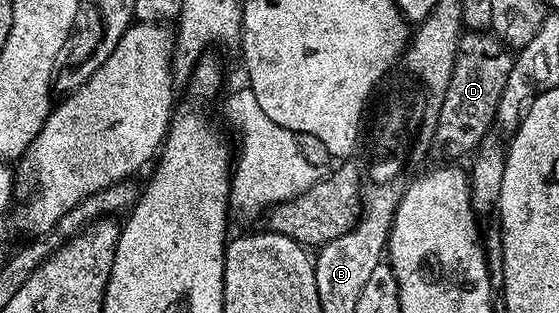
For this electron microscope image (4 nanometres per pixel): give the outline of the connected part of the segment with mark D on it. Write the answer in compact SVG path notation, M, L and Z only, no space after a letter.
M469 30L462 35L438 118L437 139L445 140L446 148L453 155L468 155L494 127L499 98L511 73L514 57L514 53L492 31Z

